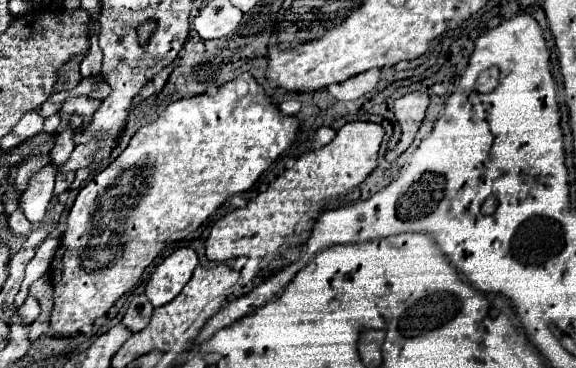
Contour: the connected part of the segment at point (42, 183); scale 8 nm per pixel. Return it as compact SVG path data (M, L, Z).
M52 165L36 171L28 183L28 189L20 197L20 211L30 223L40 223L53 197L56 169Z

